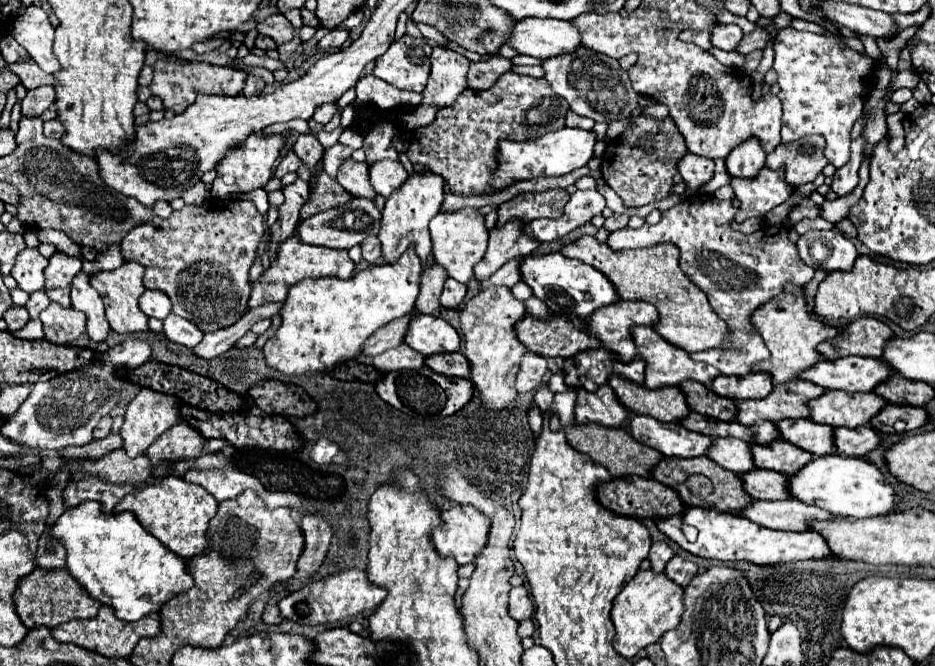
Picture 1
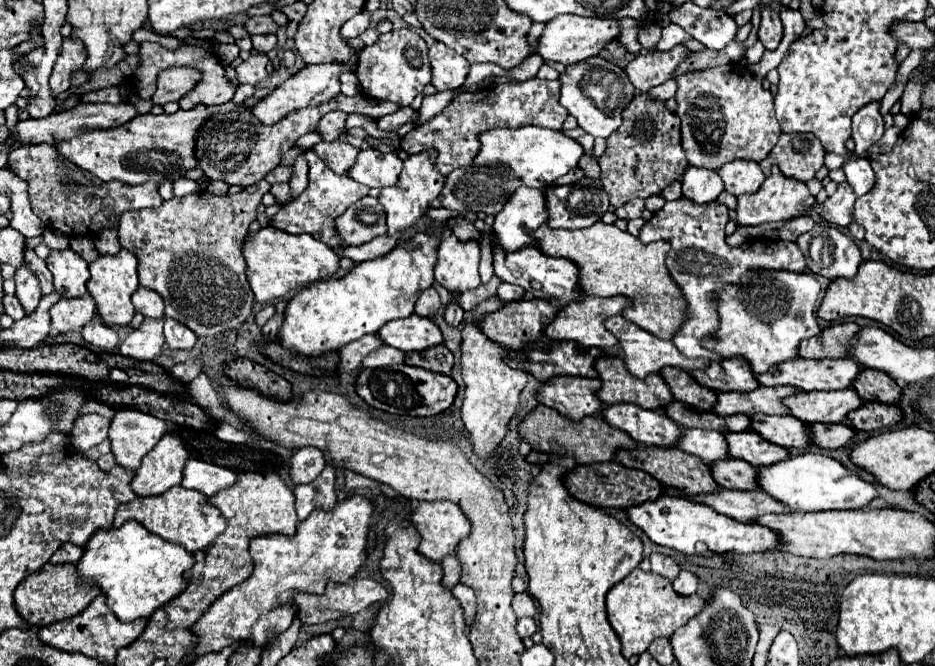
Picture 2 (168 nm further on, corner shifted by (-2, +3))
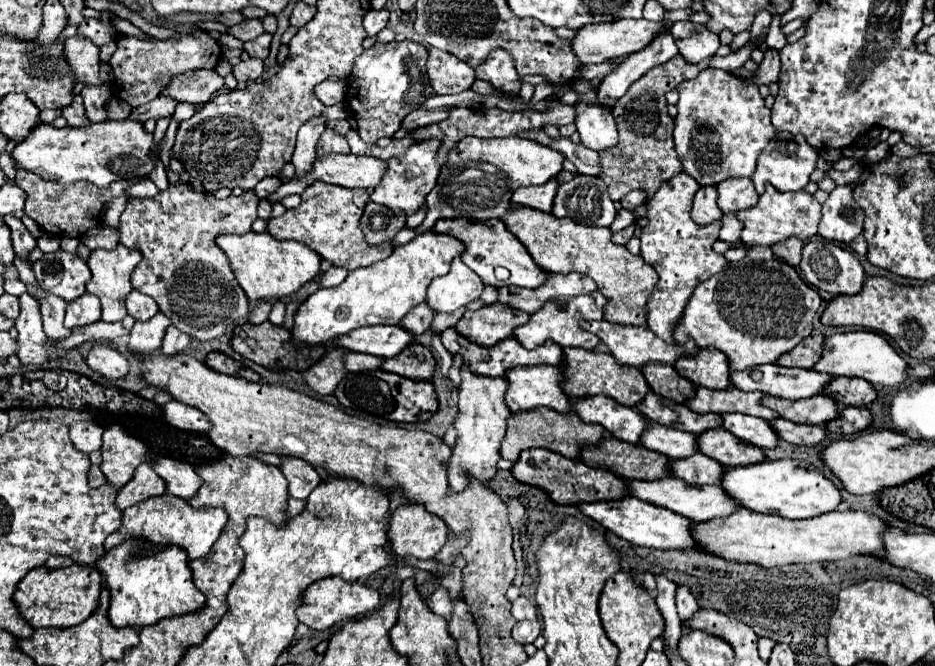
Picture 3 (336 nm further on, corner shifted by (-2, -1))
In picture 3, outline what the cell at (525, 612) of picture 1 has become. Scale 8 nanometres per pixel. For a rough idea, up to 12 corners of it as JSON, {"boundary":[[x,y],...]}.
{"boundary":[[524,595],[512,601],[518,621],[536,619],[536,607]]}

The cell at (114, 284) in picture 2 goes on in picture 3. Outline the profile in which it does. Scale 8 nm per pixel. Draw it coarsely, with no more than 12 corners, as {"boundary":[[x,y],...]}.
{"boundary":[[118,245],[88,259],[86,291],[102,303],[102,321],[126,317],[126,295],[140,251]]}

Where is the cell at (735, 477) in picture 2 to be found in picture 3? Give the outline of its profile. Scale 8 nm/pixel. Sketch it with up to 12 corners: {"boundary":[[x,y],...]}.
{"boundary":[[700,453],[672,461],[676,477],[692,485],[720,485],[726,469]]}

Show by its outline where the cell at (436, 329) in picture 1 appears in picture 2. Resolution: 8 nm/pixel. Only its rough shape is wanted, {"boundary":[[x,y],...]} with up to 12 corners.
{"boundary":[[410,315],[380,327],[384,345],[404,353],[442,343],[440,329]]}

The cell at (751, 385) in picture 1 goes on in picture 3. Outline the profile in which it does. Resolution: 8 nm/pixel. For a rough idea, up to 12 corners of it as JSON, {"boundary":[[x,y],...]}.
{"boundary":[[700,349],[674,367],[696,387],[728,389],[730,365],[722,351]]}

